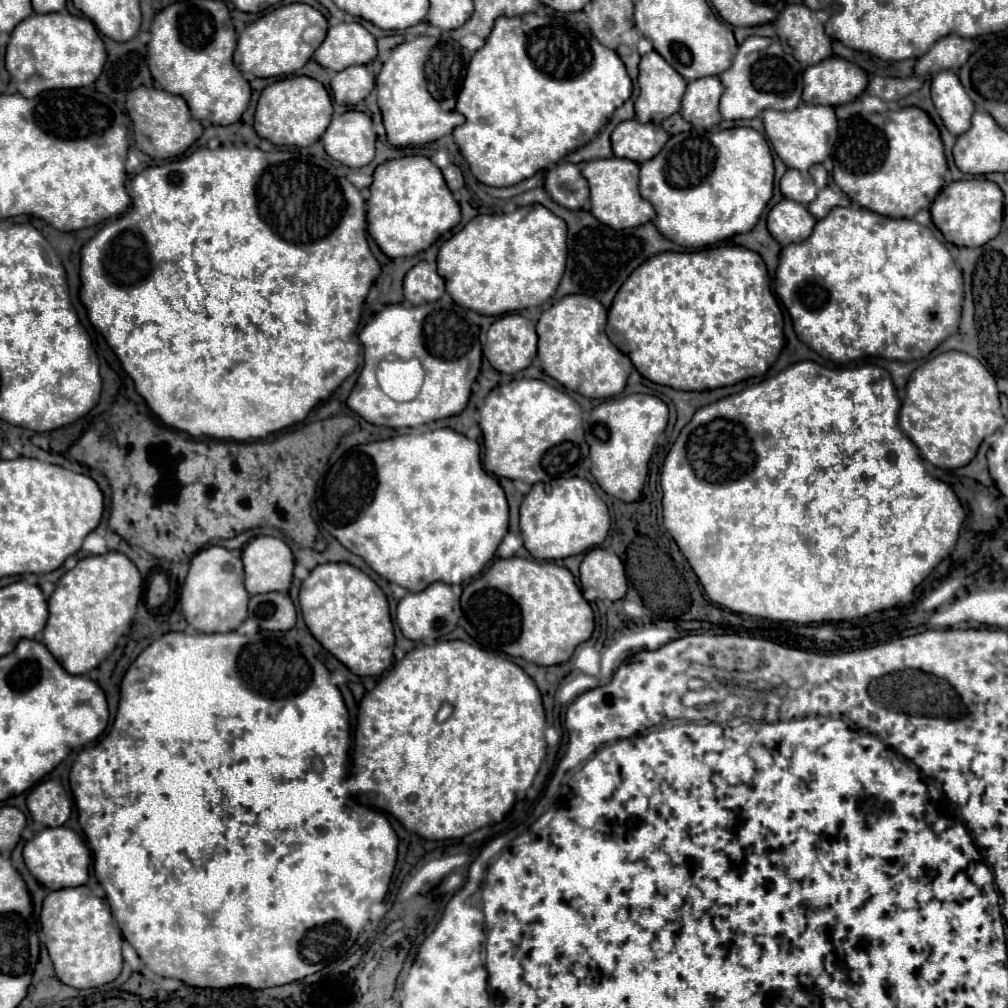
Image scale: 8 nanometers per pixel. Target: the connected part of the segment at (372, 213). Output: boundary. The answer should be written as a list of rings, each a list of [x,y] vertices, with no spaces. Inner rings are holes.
[[[415,155],[381,163],[373,173],[369,191],[371,197],[367,201],[367,231],[381,251],[391,259],[413,257],[425,251],[461,219],[459,205],[445,185],[441,169],[427,157]]]

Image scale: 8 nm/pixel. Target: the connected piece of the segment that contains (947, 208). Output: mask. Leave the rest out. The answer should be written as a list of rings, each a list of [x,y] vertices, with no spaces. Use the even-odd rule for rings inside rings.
[[[987,179],[953,181],[941,189],[931,205],[931,217],[943,237],[959,247],[981,247],[997,235],[1003,221],[1003,191]]]

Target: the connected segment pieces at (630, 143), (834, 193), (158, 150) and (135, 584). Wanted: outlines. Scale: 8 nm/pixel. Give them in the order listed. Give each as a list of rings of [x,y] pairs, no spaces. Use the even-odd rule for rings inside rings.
[[[637,119],[619,123],[611,133],[613,155],[631,159],[635,163],[649,161],[653,155],[657,155],[657,151],[661,151],[667,139],[669,135],[663,131],[661,125],[639,123]]]
[[[830,183],[817,193],[817,199],[807,207],[815,219],[823,219],[833,207],[849,207],[849,205],[851,205],[851,199],[834,183]]]
[[[137,87],[127,95],[127,113],[133,121],[133,133],[137,149],[153,159],[169,159],[183,155],[203,133],[201,123],[191,115],[185,99],[171,95],[163,89]]]
[[[117,551],[81,559],[67,571],[47,599],[49,619],[43,629],[43,643],[51,655],[71,675],[83,675],[95,669],[129,629],[137,603],[142,597],[143,579],[135,563]]]

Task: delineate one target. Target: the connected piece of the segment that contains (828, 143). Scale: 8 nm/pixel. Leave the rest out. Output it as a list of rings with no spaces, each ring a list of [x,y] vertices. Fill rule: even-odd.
[[[801,103],[793,111],[765,109],[763,117],[765,117],[765,121],[763,121],[765,133],[767,133],[775,153],[791,169],[805,171],[805,167],[811,167],[815,163],[823,163],[829,157],[831,147],[838,136],[838,119],[834,107],[831,106]]]

